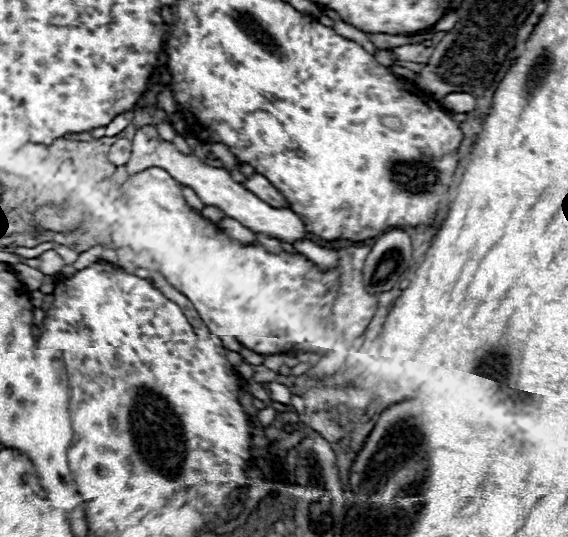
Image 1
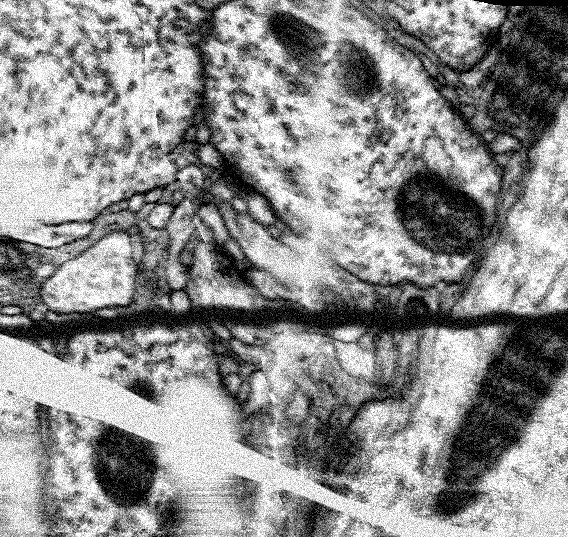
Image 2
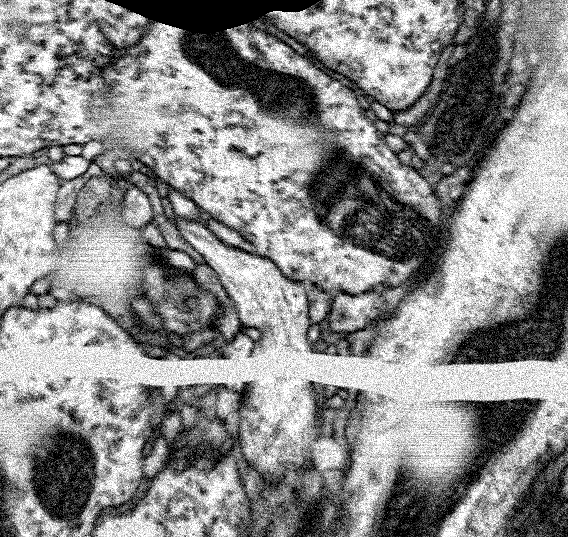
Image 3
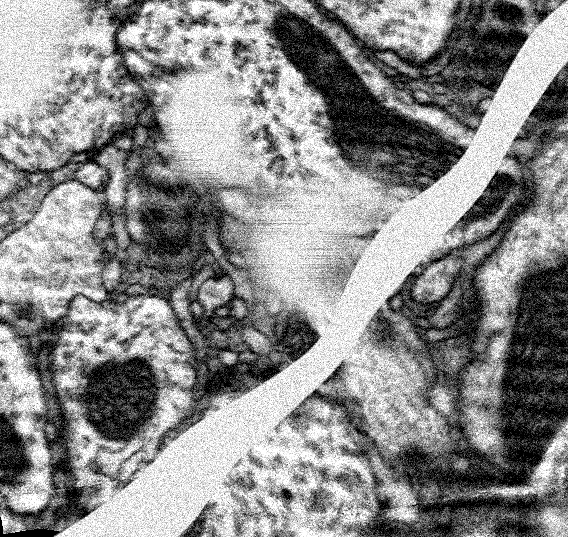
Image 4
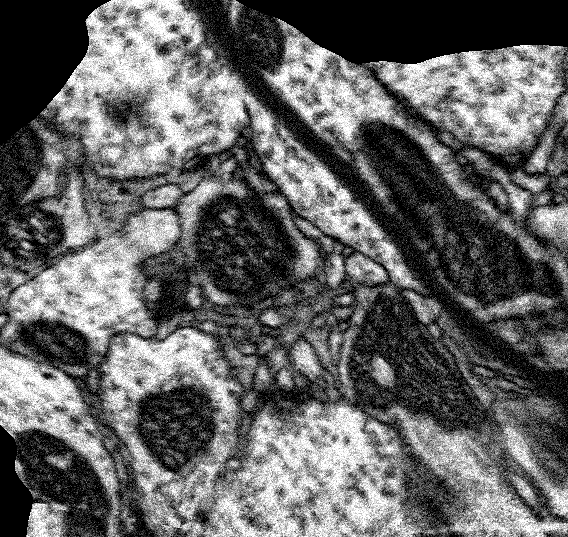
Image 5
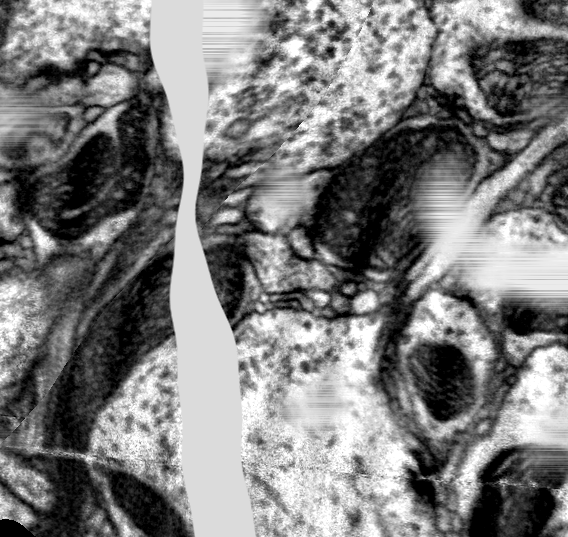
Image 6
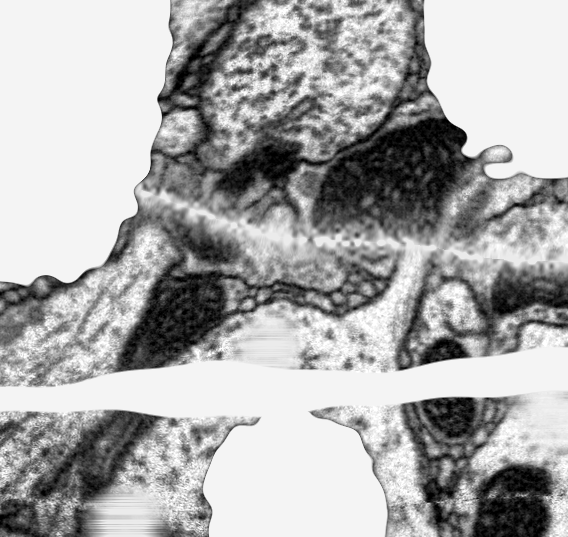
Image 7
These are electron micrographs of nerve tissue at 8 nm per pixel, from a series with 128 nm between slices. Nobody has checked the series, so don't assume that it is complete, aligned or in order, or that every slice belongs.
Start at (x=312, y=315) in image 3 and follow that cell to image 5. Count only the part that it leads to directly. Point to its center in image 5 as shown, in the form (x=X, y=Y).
(x=427, y=310)

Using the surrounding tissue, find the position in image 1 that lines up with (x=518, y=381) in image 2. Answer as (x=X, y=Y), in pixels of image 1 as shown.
(x=498, y=368)

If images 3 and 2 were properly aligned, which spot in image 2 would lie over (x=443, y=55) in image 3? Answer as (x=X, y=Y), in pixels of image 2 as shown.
(x=506, y=28)

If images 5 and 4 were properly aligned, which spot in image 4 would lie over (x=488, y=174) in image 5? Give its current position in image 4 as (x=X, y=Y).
(x=410, y=91)

